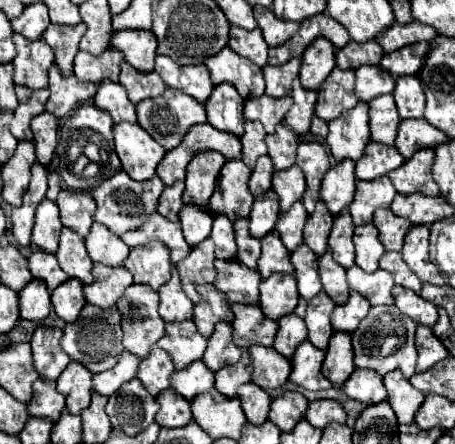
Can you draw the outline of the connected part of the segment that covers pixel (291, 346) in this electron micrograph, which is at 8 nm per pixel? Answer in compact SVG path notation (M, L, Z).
M295 312L283 316L279 320L279 332L275 336L275 344L273 348L283 354L285 358L291 358L295 348L307 338L307 328L303 318L299 318Z

